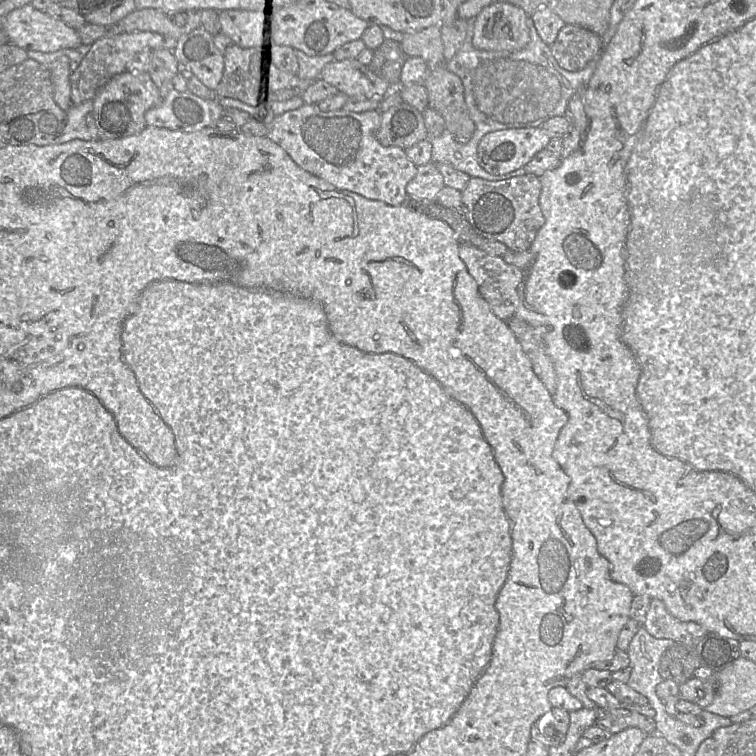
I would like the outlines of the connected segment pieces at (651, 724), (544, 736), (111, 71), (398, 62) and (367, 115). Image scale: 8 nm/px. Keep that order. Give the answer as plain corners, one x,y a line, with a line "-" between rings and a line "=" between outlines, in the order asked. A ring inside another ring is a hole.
622,707
613,710
599,710
595,724
611,734
630,727
637,727
648,735
656,734
656,723
653,718
642,715
634,709
=
552,707
552,709
536,720
531,727
531,740
546,747
558,746
566,738
570,724
569,712
=
156,32
121,33
111,37
104,37
95,41
85,55
78,68
71,72
71,105
94,100
98,91
114,76
126,71
127,64
143,50
160,48
174,49
177,40
=
385,39
373,51
373,56
368,67
375,75
385,80
393,89
400,86
401,69
407,57
400,42
=
304,103
267,123
266,137
282,147
303,170
327,181
335,187
357,193
367,199
388,205
403,205
408,200
406,186
417,173
417,166
409,160
404,149
383,146
376,138
381,113
378,110
353,112
345,109
321,111
315,104

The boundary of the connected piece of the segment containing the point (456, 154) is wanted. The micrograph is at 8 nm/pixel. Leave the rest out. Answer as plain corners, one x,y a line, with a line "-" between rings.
530,16
527,17
529,42
524,48
518,51
486,51
475,48
472,44
474,19
465,20
468,21
466,36
457,53
450,60
446,61
444,66
457,75
463,83
464,98
469,116
475,124
475,131
467,143
456,141
446,129
440,136
431,138
431,162
447,163
454,169
468,174
470,177
479,177
489,181
505,180
511,177
524,175
526,173
523,168
500,175
492,175
486,172
477,161
477,148
480,140
487,133
498,130
541,127
541,125
549,119
567,114
570,98
576,90
586,87
597,68
602,53
596,55
584,69
577,72
569,72
558,65
550,46
540,38

